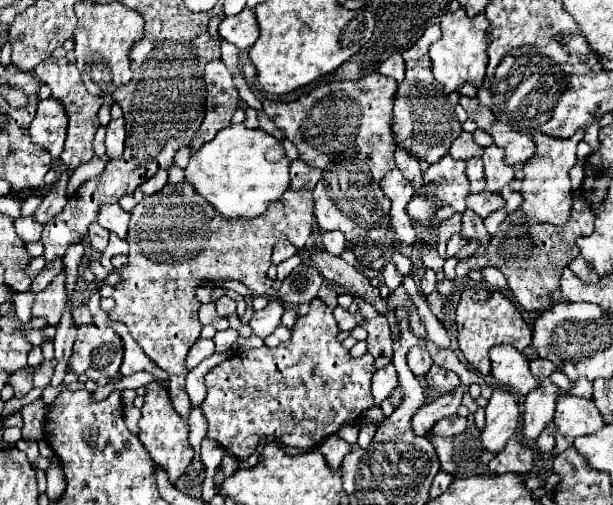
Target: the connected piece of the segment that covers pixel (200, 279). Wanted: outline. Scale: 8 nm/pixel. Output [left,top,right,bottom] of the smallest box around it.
[108,158,320,420]

